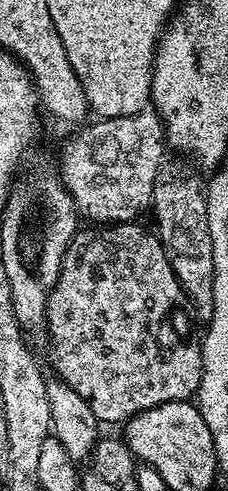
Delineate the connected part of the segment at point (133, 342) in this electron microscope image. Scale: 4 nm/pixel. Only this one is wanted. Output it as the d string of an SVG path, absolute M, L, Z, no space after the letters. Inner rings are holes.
M127 222L109 226L94 226L91 227L91 232L79 230L64 254L62 273L59 274L56 286L50 291L50 297L46 303L44 328L47 333L50 331L50 360L54 363L53 375L57 379L63 380L68 386L72 386L72 390L76 390L76 394L80 394L80 398L84 398L84 402L88 402L88 406L92 406L92 414L96 414L96 418L103 425L118 423L121 425L136 414L140 414L144 410L152 410L164 402L190 400L197 393L202 377L201 347L197 343L185 344L178 337L177 330L170 325L170 311L173 310L174 303L178 299L182 300L184 296L182 287L178 284L173 266L157 235L150 228L149 230L141 228L140 225L141 223L138 222Z

